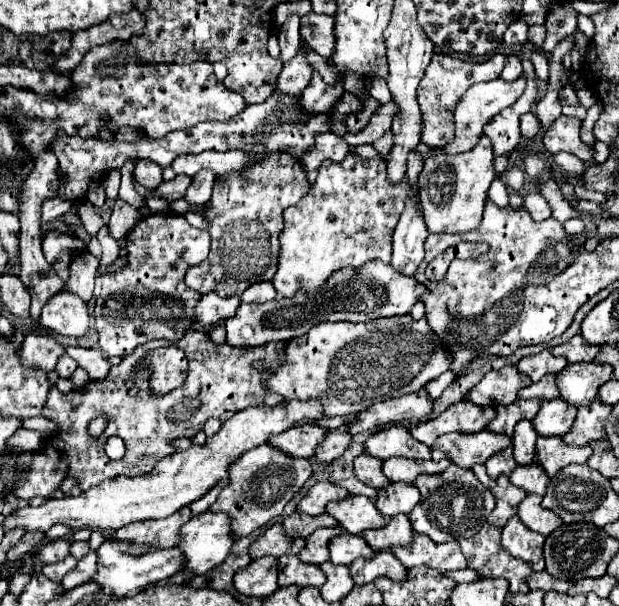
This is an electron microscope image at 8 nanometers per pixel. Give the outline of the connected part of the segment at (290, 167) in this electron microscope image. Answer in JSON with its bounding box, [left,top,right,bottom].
[186,153,310,297]

